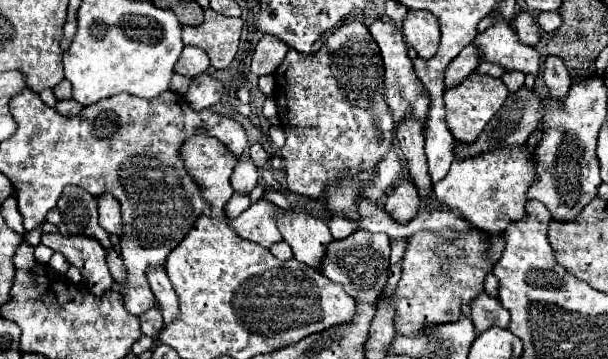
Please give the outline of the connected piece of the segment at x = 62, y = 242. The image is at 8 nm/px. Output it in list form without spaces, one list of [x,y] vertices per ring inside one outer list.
[[[43,234],[41,244],[49,246],[55,252],[61,252],[69,264],[79,268],[83,282],[87,284],[89,292],[99,298],[103,292],[111,290],[115,280],[109,274],[105,248],[89,236],[61,236],[57,234]]]

